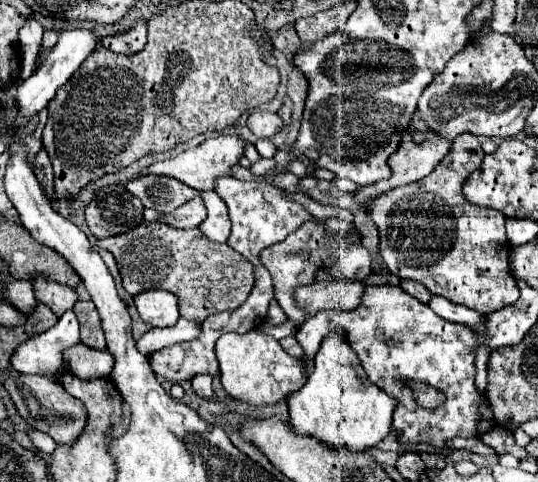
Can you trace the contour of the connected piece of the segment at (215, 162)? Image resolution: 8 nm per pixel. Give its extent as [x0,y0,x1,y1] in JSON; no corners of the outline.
[135,135,245,191]

